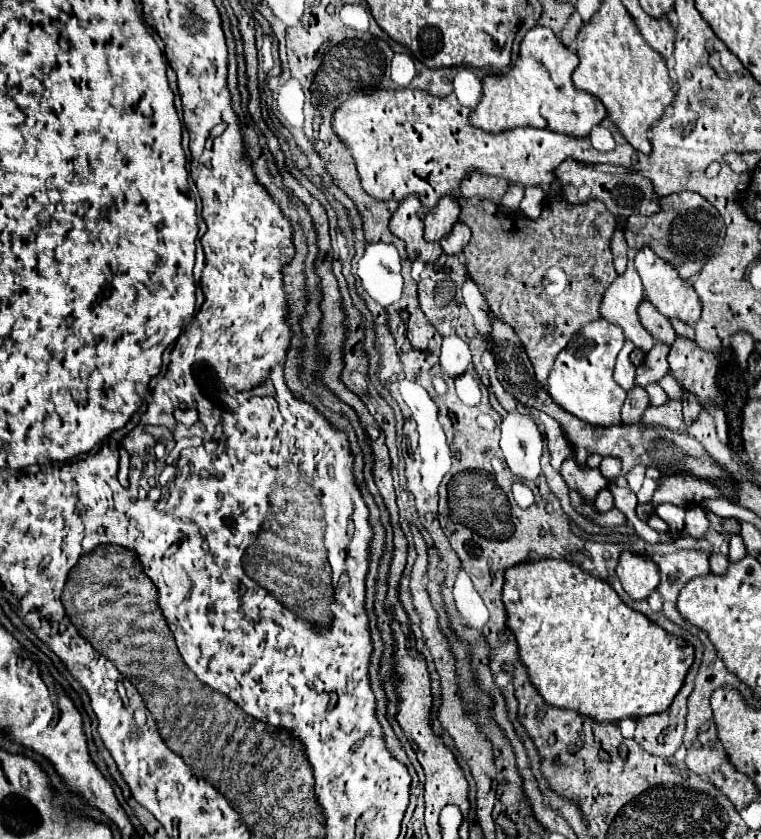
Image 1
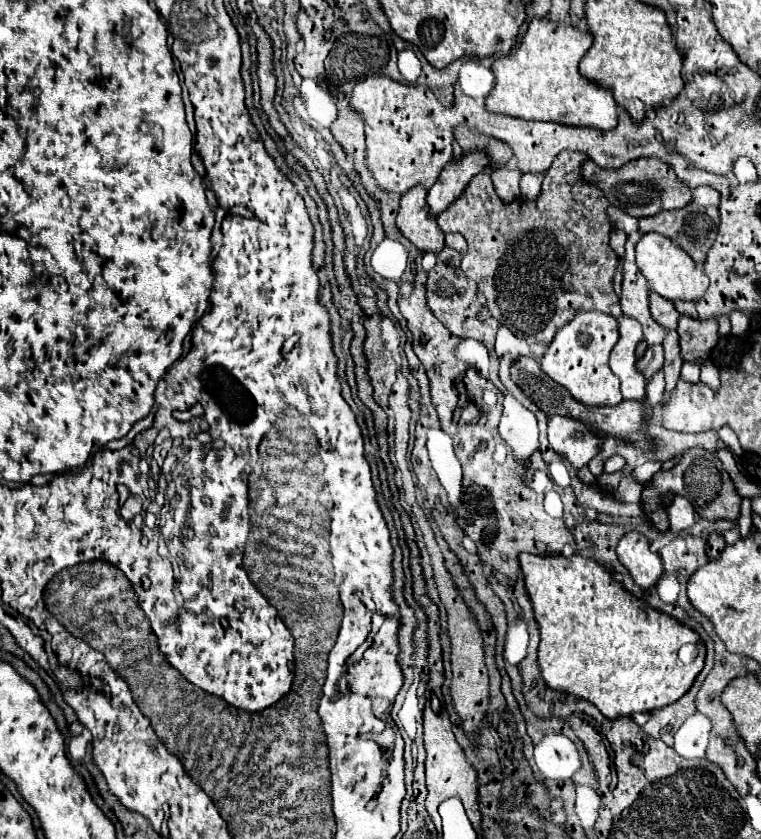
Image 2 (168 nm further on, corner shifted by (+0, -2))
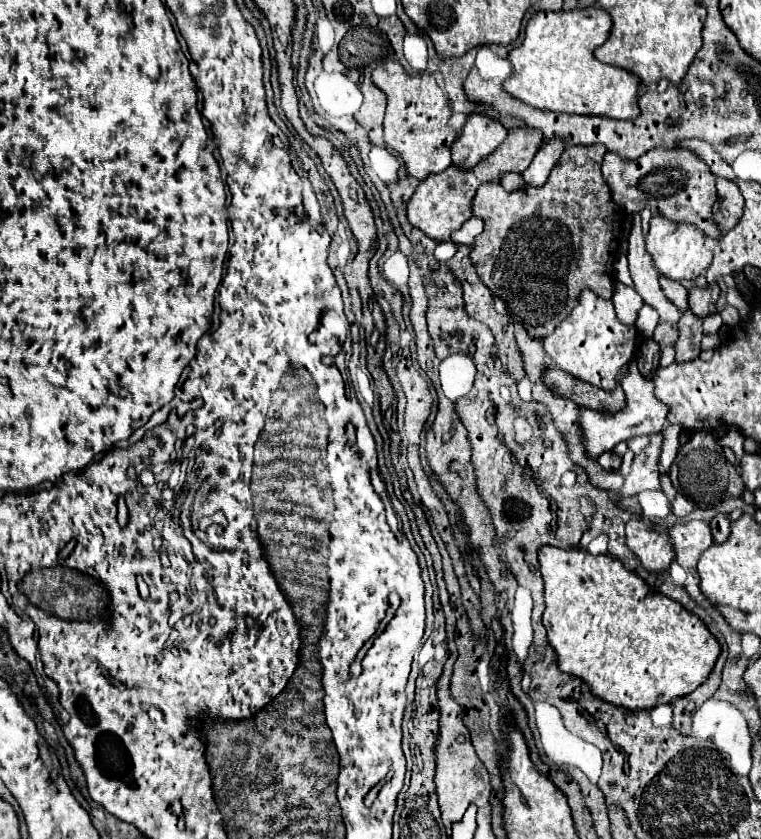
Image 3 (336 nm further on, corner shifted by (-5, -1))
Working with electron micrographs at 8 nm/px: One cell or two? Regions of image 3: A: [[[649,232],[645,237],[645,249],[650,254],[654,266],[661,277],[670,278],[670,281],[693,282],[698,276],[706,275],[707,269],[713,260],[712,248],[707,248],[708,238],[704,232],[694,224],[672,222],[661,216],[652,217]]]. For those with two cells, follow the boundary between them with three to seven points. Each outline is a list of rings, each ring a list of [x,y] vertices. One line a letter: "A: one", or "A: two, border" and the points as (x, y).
A: one

